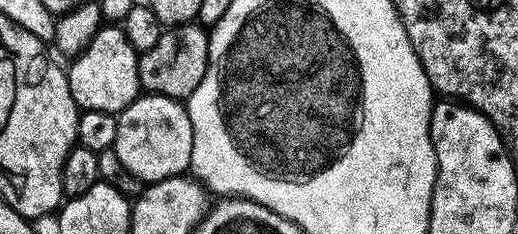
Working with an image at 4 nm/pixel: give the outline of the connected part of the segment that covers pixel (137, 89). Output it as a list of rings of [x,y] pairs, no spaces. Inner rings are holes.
[[[105,24],[87,44],[81,54],[67,66],[71,96],[82,111],[98,110],[108,114],[120,114],[142,93],[137,59],[139,55],[127,40],[124,29],[117,24]]]

